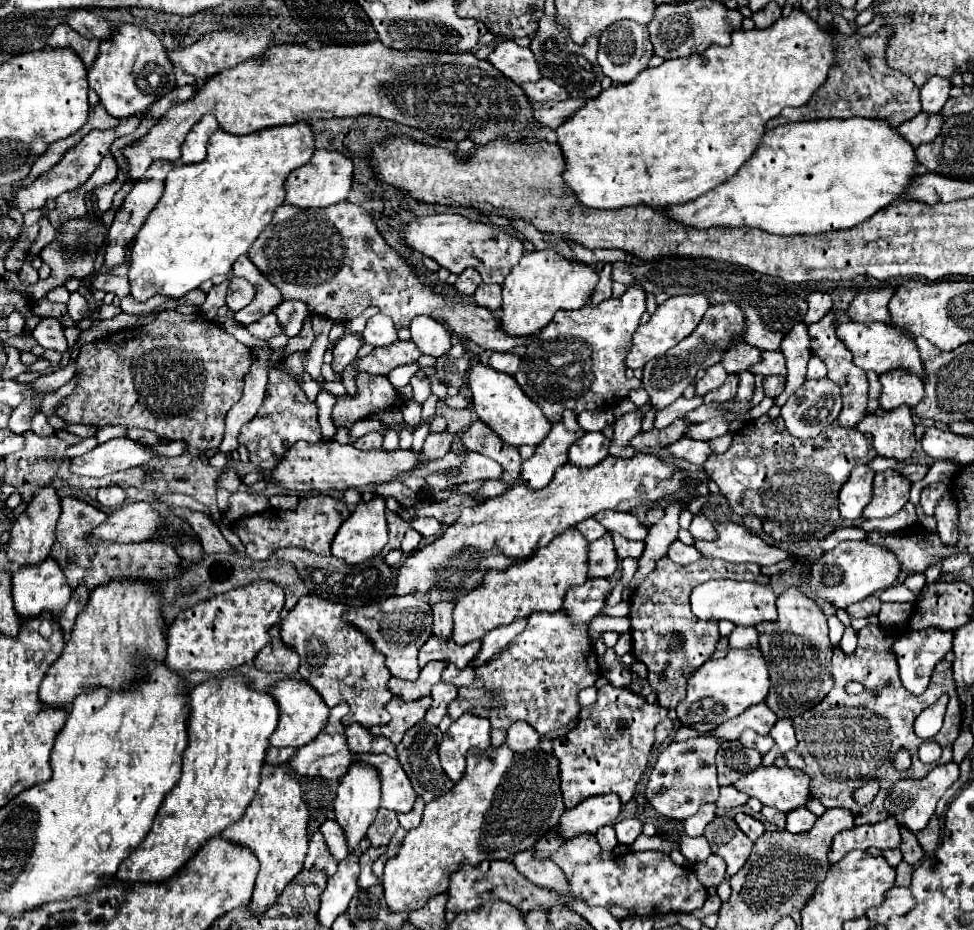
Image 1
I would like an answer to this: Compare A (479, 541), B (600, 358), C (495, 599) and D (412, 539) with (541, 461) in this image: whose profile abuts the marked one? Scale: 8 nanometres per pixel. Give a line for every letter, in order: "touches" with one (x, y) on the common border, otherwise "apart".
A: touches (547, 484)
B: touches (563, 412)
C: apart
D: apart

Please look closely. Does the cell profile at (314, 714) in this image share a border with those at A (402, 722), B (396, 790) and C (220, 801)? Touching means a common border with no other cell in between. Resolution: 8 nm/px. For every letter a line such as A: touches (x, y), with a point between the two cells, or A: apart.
A: apart
B: apart
C: touches (277, 716)

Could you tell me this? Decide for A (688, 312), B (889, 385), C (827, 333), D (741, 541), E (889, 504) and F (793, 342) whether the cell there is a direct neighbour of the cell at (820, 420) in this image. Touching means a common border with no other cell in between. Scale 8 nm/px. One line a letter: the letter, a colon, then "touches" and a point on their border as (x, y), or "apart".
A: apart
B: apart
C: touches (840, 395)
D: apart
E: apart
F: touches (793, 392)

